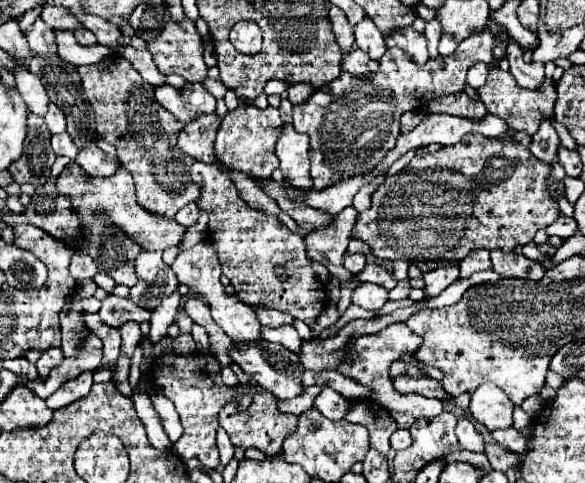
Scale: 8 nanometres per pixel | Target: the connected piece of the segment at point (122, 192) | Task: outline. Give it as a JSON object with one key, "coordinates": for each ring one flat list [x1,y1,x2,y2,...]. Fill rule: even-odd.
{"coordinates":[[71,162,69,166,63,168,63,172,57,178,57,192,61,196,65,196,67,200,71,200,71,206,81,222,81,236,83,238,89,236,89,232,91,232,89,224,97,218,103,218,103,220,109,220,111,224,115,224,115,228,125,232,143,250,165,250,169,246,177,246,181,242,183,232,185,232,185,226,177,224,175,220,171,220,163,214,149,212,137,204,133,178,123,166,119,166,113,176,97,178,97,176,85,174,81,166]]}

